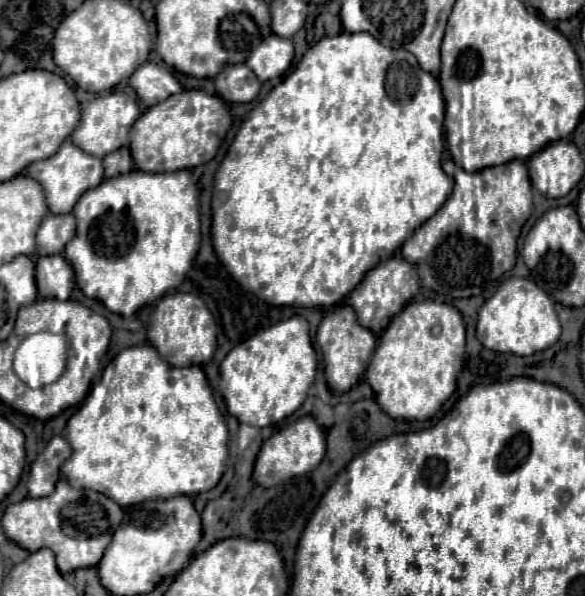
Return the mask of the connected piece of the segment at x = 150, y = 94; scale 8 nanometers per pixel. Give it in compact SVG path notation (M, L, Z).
M153 62L141 64L129 78L129 84L145 106L155 106L157 102L163 102L171 94L183 90L167 66L159 66Z

